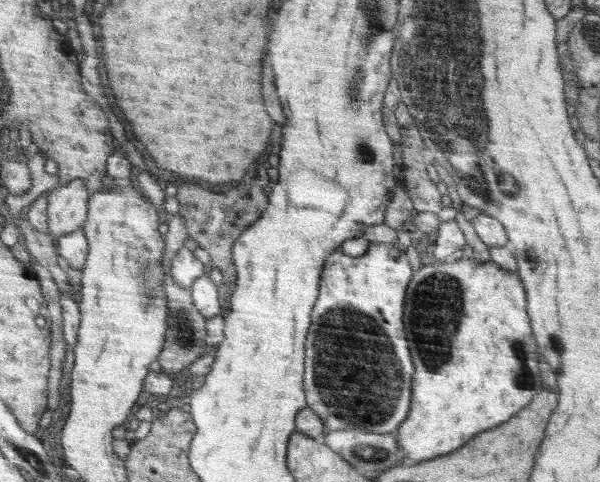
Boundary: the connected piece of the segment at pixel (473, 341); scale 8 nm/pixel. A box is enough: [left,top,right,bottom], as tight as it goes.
[395,258,543,464]

